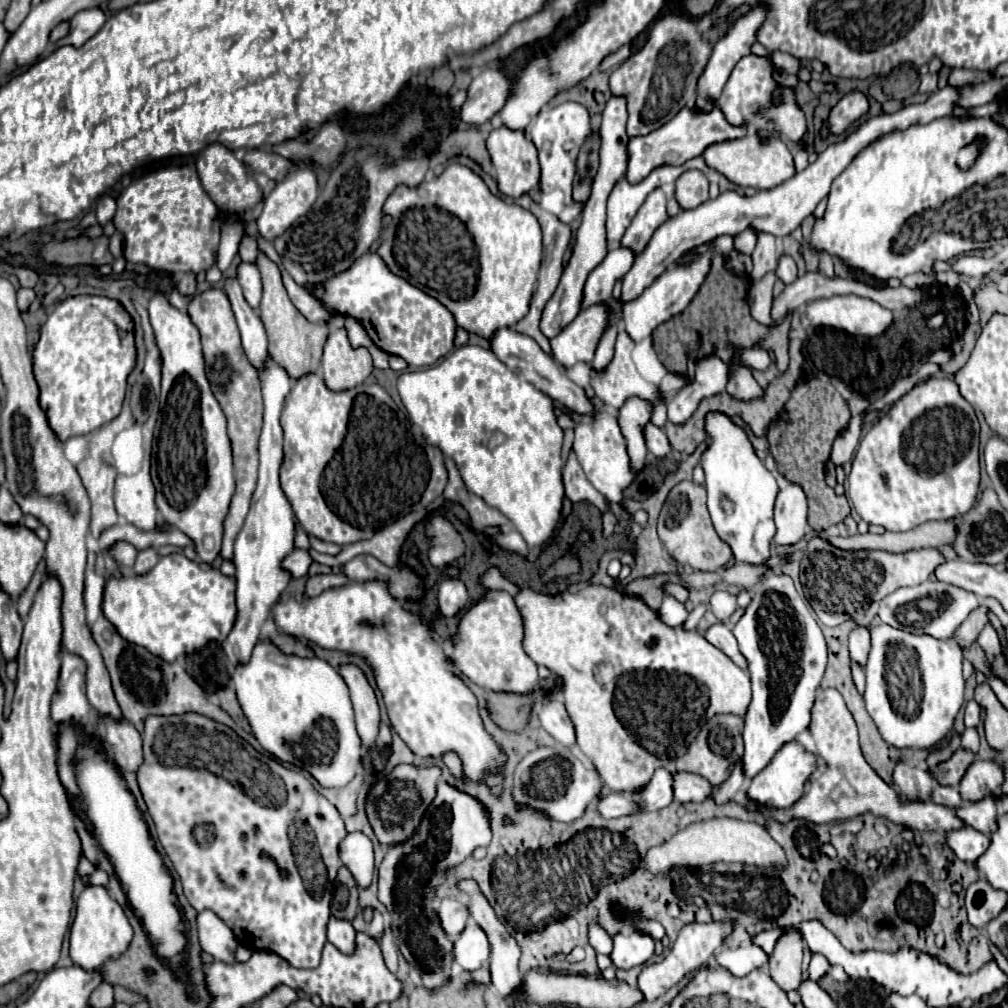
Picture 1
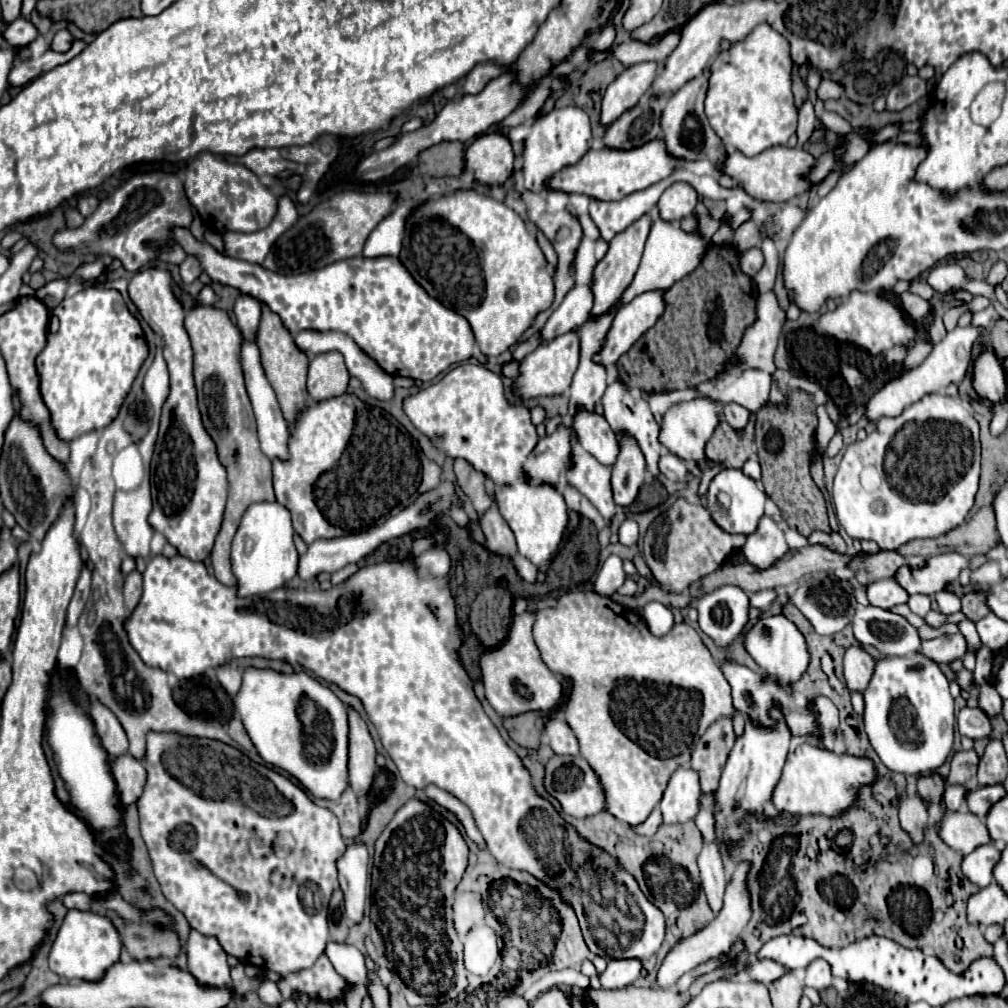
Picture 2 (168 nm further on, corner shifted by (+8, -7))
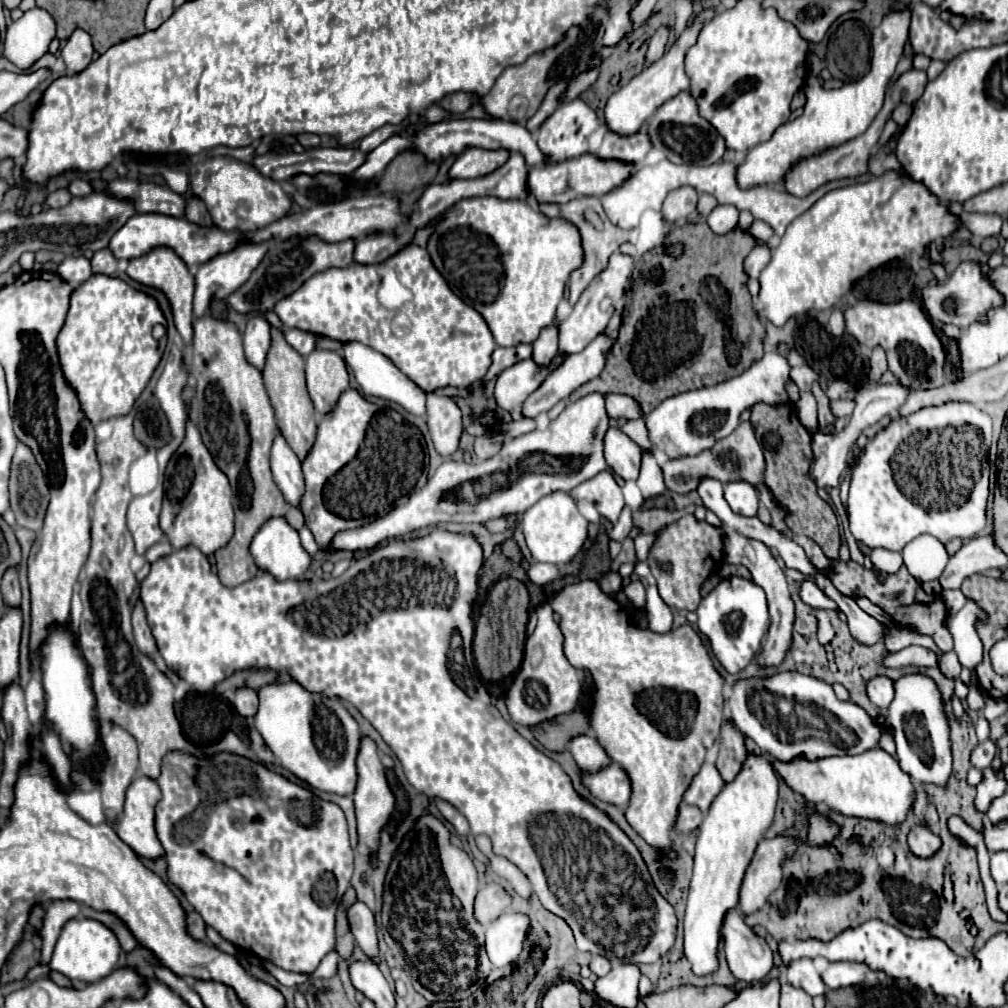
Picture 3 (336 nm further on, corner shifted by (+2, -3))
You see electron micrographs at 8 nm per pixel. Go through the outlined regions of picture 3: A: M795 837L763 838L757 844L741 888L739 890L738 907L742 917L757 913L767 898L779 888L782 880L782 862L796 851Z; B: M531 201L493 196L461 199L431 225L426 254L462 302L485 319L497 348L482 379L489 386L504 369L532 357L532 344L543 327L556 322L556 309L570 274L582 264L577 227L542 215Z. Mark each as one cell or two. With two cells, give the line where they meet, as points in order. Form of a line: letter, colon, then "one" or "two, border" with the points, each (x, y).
A: one
B: two, border (531, 344), (520, 343), (508, 347), (497, 346)

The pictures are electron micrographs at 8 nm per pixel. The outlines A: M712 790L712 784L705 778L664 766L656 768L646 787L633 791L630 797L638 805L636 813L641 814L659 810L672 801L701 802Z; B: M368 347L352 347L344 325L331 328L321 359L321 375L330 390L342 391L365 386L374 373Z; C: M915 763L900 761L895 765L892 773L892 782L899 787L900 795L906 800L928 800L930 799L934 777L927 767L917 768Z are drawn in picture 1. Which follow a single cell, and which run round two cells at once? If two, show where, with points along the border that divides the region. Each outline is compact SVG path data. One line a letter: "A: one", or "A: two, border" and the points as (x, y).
A: two, border (668, 768), (667, 770), (673, 781), (674, 800)
B: one
C: one

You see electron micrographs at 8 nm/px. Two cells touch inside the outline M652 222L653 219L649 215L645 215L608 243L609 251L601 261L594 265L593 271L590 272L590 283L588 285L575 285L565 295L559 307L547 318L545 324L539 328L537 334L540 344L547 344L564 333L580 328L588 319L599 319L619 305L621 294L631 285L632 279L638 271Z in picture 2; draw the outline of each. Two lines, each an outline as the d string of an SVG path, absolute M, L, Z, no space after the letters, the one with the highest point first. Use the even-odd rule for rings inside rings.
M645 215L608 243L609 251L601 261L594 265L593 271L590 272L589 284L591 293L593 293L593 306L591 307L589 319L599 319L599 317L606 315L619 305L618 301L621 294L631 285L632 279L638 271L652 222L653 219L649 215Z
M590 284L575 285L563 298L559 307L551 313L537 334L540 344L547 344L553 339L580 328L589 319L593 306L593 293Z

